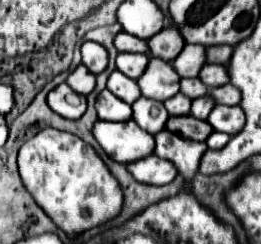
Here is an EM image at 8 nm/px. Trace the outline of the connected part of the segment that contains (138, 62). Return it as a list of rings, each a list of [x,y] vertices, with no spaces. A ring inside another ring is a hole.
[[[120,52],[118,58],[116,58],[116,66],[118,66],[118,70],[120,70],[122,74],[130,76],[132,80],[138,80],[138,78],[144,74],[144,70],[146,70],[148,60],[150,60],[150,58],[144,56],[144,54]]]

